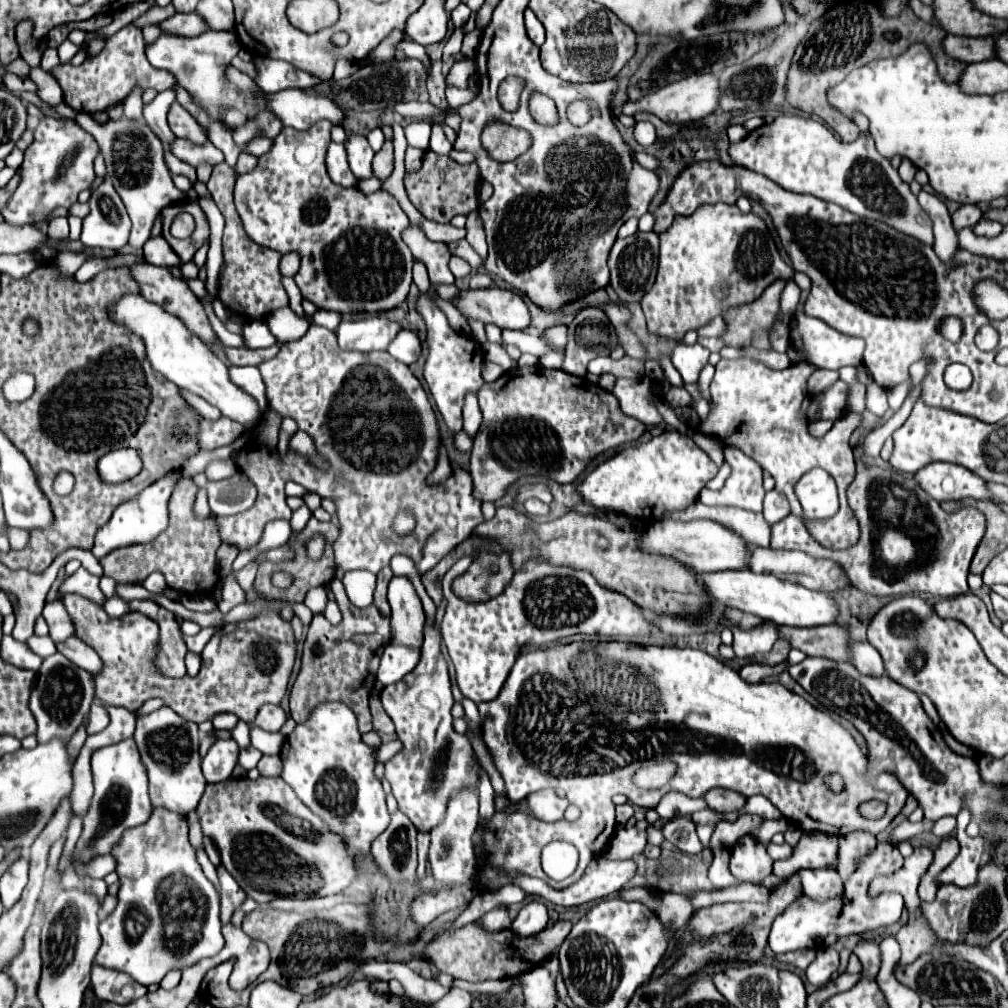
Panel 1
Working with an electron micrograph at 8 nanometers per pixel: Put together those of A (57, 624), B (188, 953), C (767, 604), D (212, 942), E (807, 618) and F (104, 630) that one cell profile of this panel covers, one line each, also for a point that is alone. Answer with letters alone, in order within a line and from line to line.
A
B D
C E
F

